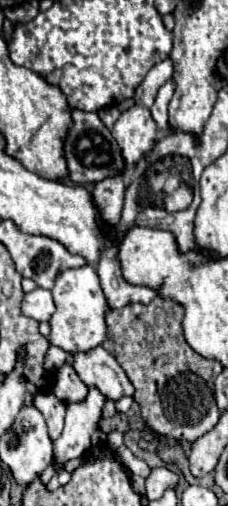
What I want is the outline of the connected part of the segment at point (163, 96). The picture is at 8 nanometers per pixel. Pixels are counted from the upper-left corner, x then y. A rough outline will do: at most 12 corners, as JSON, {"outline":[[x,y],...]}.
{"outline":[[171,77],[161,85],[151,117],[159,129],[167,127],[167,105],[175,93]]}

